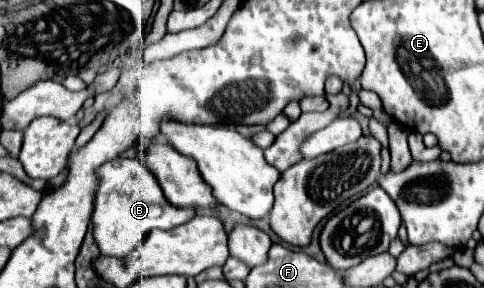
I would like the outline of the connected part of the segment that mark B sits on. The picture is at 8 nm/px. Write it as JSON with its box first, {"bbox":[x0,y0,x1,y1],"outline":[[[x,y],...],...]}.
{"bbox":[92,158,196,258],"outline":[[[114,158],[102,164],[102,168],[98,168],[98,174],[102,182],[96,194],[92,224],[96,244],[100,248],[100,254],[104,256],[124,258],[138,248],[138,244],[150,230],[172,230],[196,216],[194,210],[178,210],[170,206],[160,190],[158,180],[138,158]]]}

